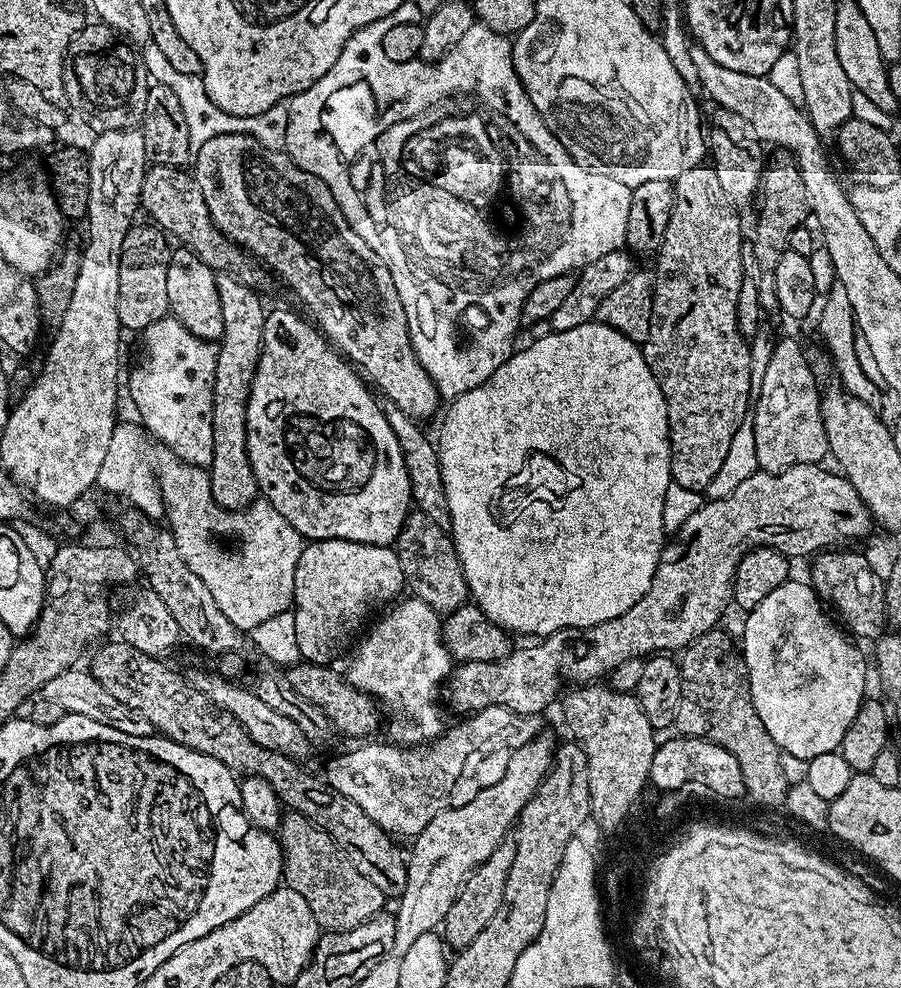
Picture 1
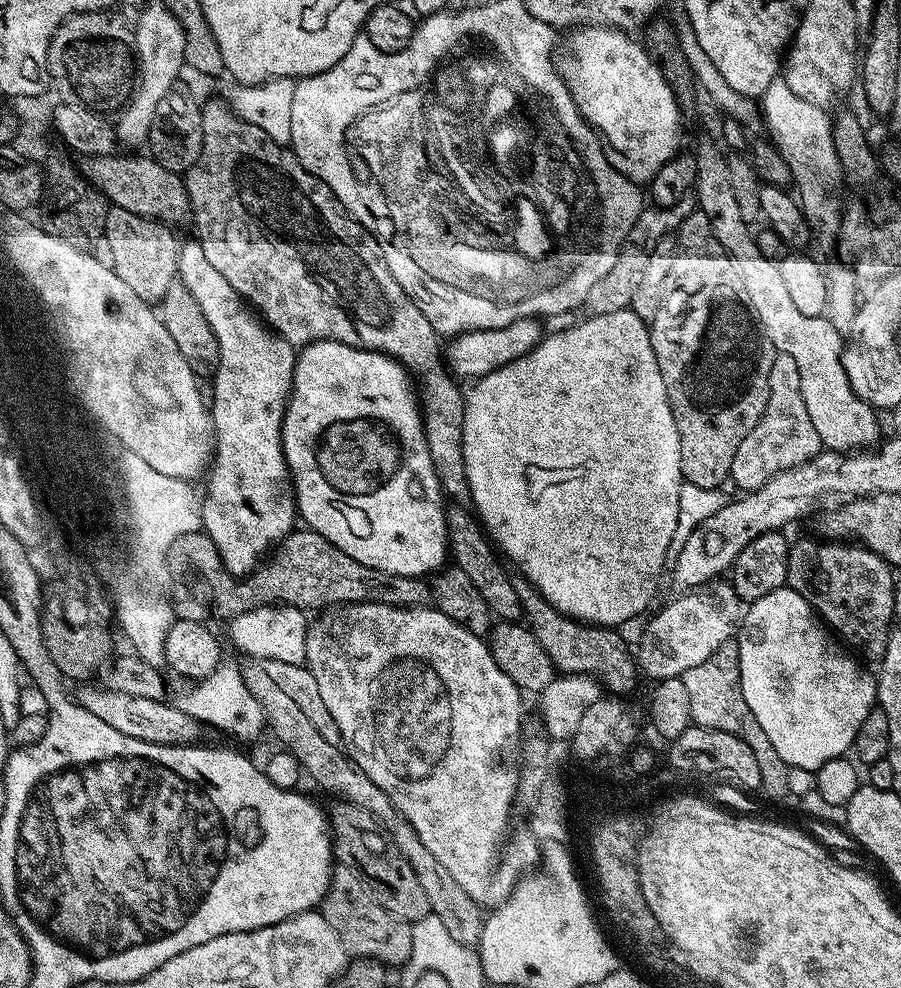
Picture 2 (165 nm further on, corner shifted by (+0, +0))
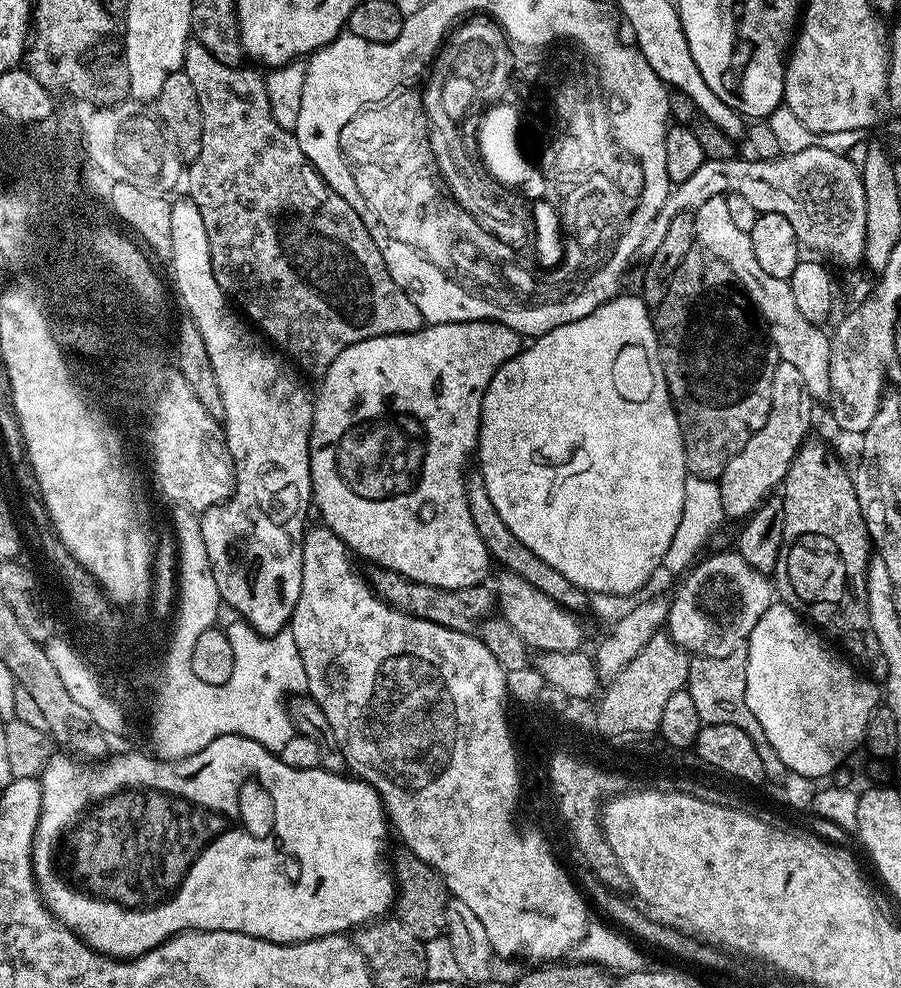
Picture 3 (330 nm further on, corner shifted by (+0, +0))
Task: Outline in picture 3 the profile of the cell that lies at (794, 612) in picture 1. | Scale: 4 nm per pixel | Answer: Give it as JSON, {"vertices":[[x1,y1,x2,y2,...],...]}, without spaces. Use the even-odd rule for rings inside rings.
{"vertices":[[774,602,766,614,758,618,758,626,754,626,746,641,746,706,750,706,750,714,754,714,762,730,766,730,770,746,778,750,778,758,786,762,788,771,813,778,831,777,845,763,844,759,856,747,861,747,866,722,882,700,881,685,857,671,839,651,831,652,823,639,825,637,795,608]]}

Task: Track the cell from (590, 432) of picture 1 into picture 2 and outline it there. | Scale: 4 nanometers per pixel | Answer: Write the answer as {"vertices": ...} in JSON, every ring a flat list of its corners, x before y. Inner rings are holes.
{"vertices":[[627,308,618,310,614,314,602,314,601,316,588,316,581,324,572,324,553,336,545,335,534,350,530,350,522,358,494,370,490,374,479,377,472,389,467,389,464,398,464,417,462,418,462,458,466,458,466,482,470,482,470,494,472,495,471,507,478,517,485,533,490,537,493,545,502,553,503,559,509,565,516,564,515,571,524,576,536,587,562,614,573,616,576,620,583,620,585,624,603,624,605,626,621,626,627,620,632,620,652,600,656,592,656,583,660,580,660,571,664,568,664,559,668,556,668,548,673,547,672,539,674,530,678,526,678,498,682,483,682,442,678,438,678,426,674,422,674,414,670,410,670,402,666,398,666,385,662,383,662,374,658,370,658,362,654,358,654,350,648,333,649,325,638,314,634,314]]}

